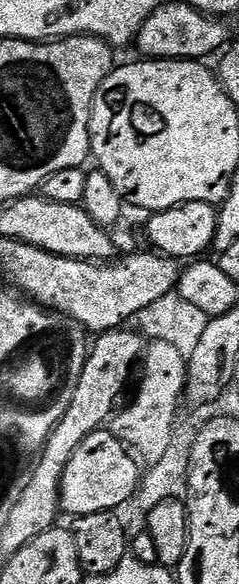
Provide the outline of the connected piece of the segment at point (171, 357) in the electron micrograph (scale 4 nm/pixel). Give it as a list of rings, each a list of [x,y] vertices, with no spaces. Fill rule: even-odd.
[[[154,341],[142,356],[142,367],[143,380],[139,383],[135,400],[110,420],[109,430],[144,464],[152,465],[165,456],[175,435],[175,414],[179,411],[179,398],[184,398],[187,386],[187,359],[177,349],[173,349],[173,345],[165,341]]]

